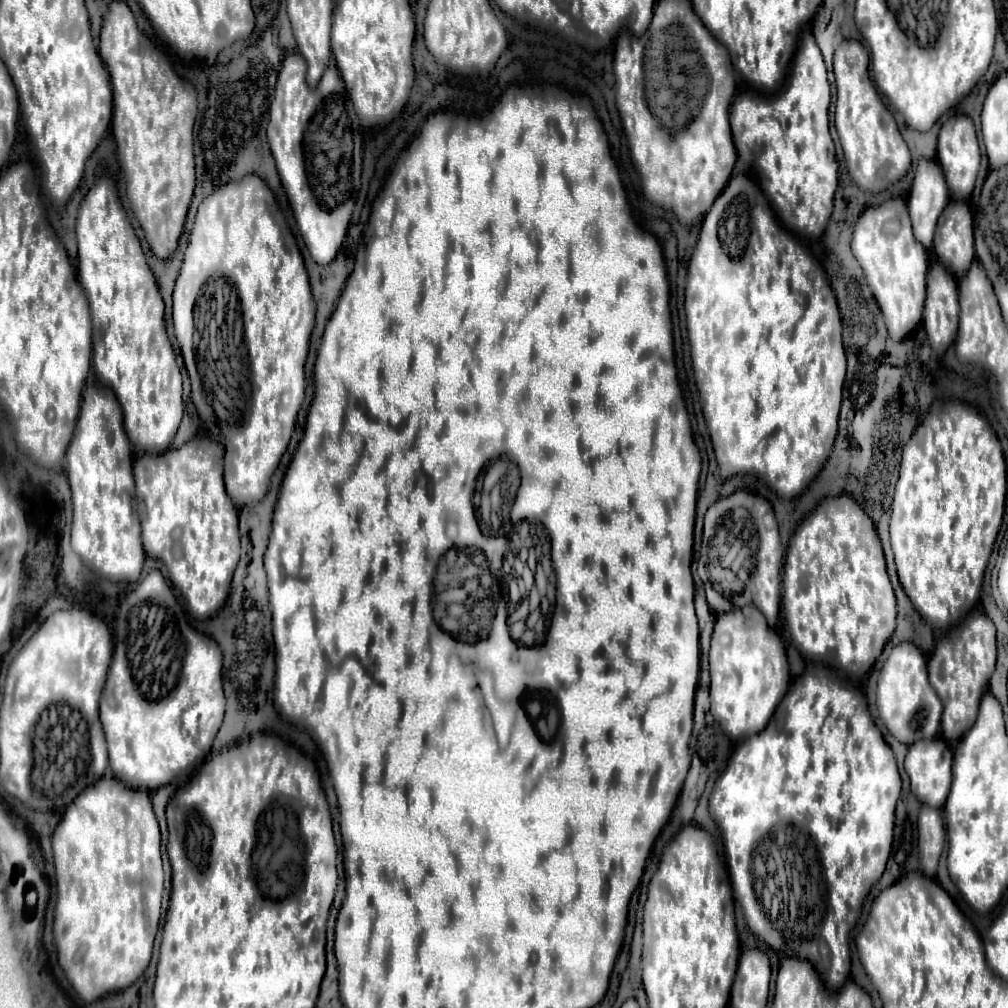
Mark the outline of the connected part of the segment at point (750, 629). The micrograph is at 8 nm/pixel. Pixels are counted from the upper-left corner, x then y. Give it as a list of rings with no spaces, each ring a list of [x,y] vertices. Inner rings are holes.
[[[746,605],[742,609],[736,609],[734,613],[718,615],[710,647],[710,679],[710,713],[730,739],[760,733],[768,725],[774,709],[778,707],[778,701],[788,689],[790,669],[782,637],[774,629],[770,629],[766,617],[754,605]]]

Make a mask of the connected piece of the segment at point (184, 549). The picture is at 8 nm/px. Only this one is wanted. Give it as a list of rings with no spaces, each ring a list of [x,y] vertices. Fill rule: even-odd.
[[[206,435],[158,457],[146,453],[134,461],[144,551],[166,565],[194,617],[208,617],[224,605],[240,557],[238,513],[224,489],[222,471],[224,449]]]

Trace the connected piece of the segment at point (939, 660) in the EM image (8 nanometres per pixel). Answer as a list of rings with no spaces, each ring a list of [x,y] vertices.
[[[972,611],[958,627],[950,629],[946,635],[938,639],[934,653],[928,661],[928,675],[932,687],[936,689],[944,705],[942,715],[944,739],[956,741],[970,729],[970,725],[974,725],[982,693],[988,689],[988,679],[994,673],[994,665],[996,665],[996,627],[990,621],[990,617],[986,617],[984,611]]]

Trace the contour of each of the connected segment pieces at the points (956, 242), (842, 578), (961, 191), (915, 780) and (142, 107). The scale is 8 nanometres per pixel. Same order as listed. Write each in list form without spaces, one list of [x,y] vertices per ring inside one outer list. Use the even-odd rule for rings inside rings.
[[[950,201],[938,219],[934,235],[934,253],[946,269],[962,277],[974,261],[972,211],[966,201]]]
[[[850,495],[826,497],[810,515],[806,515],[800,521],[794,535],[790,537],[790,545],[788,545],[786,561],[784,561],[784,575],[782,575],[782,609],[786,615],[786,629],[792,637],[792,643],[796,645],[796,649],[800,653],[804,653],[804,649],[834,649],[840,665],[846,667],[848,671],[856,671],[856,673],[868,673],[870,667],[874,665],[874,661],[878,659],[878,655],[882,653],[886,641],[890,639],[890,635],[896,627],[896,595],[894,595],[894,589],[892,589],[888,573],[886,573],[884,551],[882,551],[882,543],[880,543],[880,537],[876,533],[874,521],[864,513],[864,509]]]
[[[954,115],[942,125],[940,135],[938,135],[936,159],[946,173],[952,199],[968,199],[974,189],[974,181],[978,175],[978,167],[980,167],[980,147],[978,147],[974,123],[968,115]]]
[[[942,737],[910,745],[904,769],[910,777],[912,793],[920,801],[930,807],[946,803],[952,783],[952,749]]]
[[[126,1],[110,3],[100,33],[100,55],[110,73],[114,93],[112,133],[126,175],[126,195],[152,251],[156,257],[166,259],[178,245],[194,195],[192,129],[196,119],[196,89],[192,83],[182,81],[166,55],[142,35]]]

